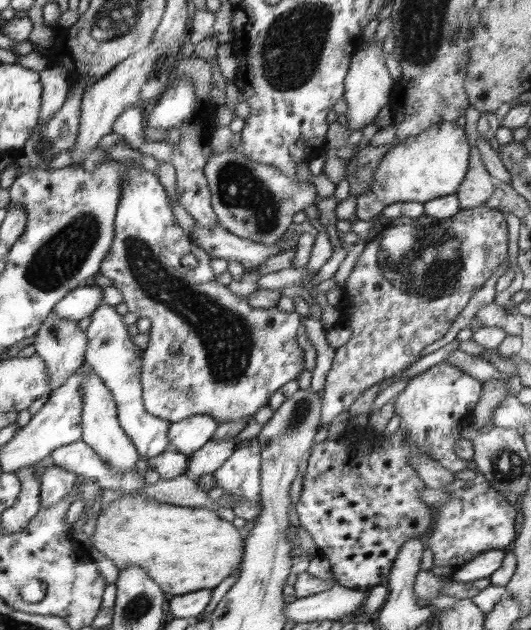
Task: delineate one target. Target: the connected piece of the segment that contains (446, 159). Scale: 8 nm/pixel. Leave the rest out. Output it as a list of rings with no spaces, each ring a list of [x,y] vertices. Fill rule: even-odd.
[[[440,122],[417,136],[403,138],[401,142],[391,146],[385,153],[376,168],[373,182],[370,182],[370,189],[357,198],[356,214],[358,220],[369,221],[372,217],[379,217],[383,210],[391,204],[399,204],[399,202],[425,204],[425,202],[435,198],[457,193],[469,168],[469,150],[471,150],[471,146],[467,141],[464,127],[459,127],[453,122]]]

